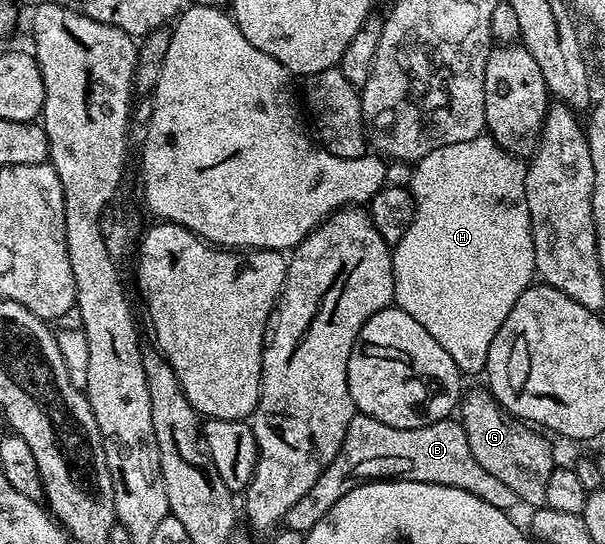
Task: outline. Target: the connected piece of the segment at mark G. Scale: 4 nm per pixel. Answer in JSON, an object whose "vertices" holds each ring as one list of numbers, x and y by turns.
{"vertices":[[485,386,464,393,459,404,459,422,467,434,467,446,471,446,471,454,475,454,475,462,479,462,487,474,495,474,503,486,511,486,522,505,530,504,533,510,546,507,547,482,555,466,548,435,511,415]]}

